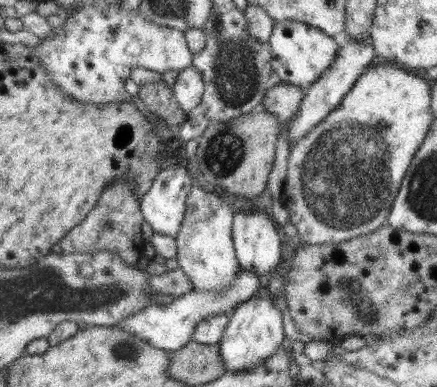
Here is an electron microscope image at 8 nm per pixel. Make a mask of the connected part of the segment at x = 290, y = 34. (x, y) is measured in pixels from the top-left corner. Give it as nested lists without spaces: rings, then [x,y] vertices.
[[[276,22],[269,44],[273,72],[277,73],[281,83],[309,88],[320,74],[328,69],[339,52],[339,46],[333,37],[318,28],[305,26],[303,22]]]

